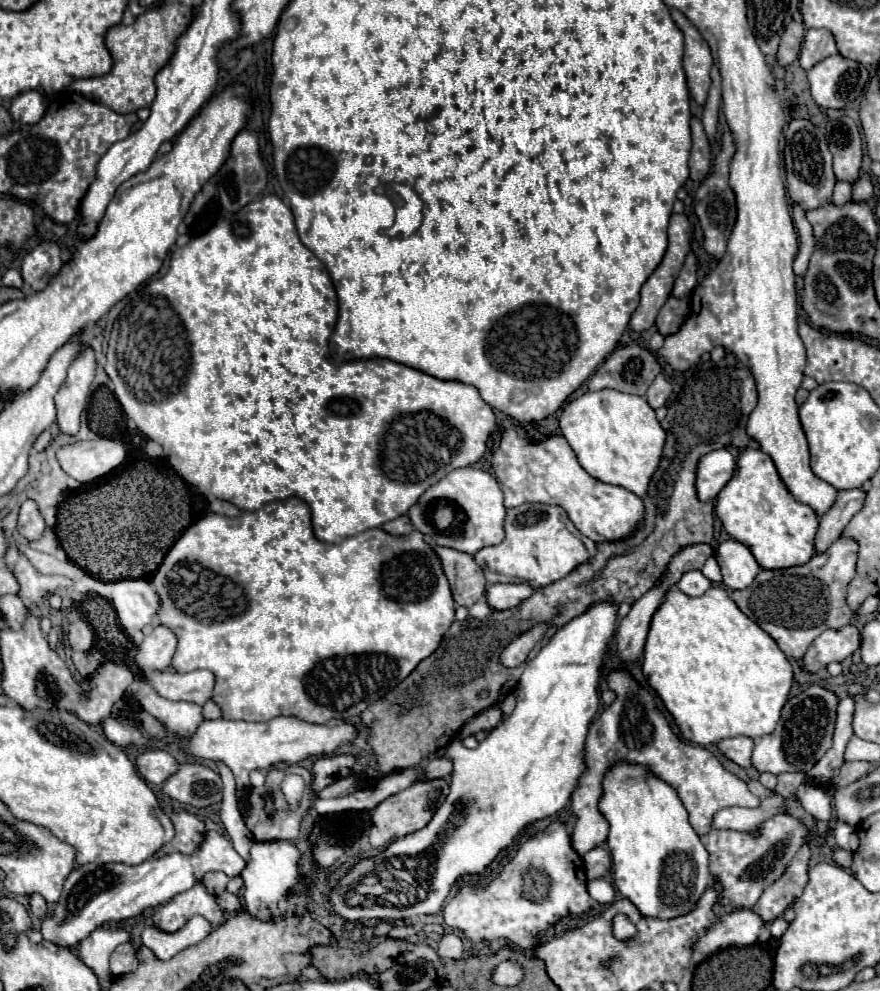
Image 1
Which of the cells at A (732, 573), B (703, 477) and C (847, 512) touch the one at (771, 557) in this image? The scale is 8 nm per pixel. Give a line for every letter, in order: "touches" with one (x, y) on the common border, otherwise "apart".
A: touches (747, 548)
B: touches (728, 480)
C: touches (816, 533)

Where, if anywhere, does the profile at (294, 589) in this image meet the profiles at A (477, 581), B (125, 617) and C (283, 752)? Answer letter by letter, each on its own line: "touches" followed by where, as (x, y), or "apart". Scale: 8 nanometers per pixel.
A: touches (445, 575)
B: touches (158, 597)
C: touches (286, 715)

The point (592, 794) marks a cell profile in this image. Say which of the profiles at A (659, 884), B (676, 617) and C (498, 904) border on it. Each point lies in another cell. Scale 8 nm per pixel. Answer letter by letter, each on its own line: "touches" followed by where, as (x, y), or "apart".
A: touches (659, 778)
B: touches (696, 745)
C: touches (573, 847)

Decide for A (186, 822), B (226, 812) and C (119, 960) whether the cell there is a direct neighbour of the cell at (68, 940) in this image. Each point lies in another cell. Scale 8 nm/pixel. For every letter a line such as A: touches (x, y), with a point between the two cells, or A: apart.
A: touches (185, 852)
B: touches (236, 851)
C: apart

